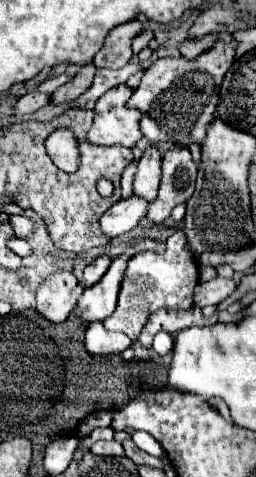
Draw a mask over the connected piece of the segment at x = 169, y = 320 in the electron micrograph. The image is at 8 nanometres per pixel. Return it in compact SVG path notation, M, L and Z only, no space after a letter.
M195 305L187 310L158 311L158 313L154 313L150 317L146 327L142 329L142 333L138 337L138 343L142 347L150 347L150 341L152 341L154 333L158 333L158 331L178 333L180 329L186 329L186 327L203 327L205 325L206 322L202 310Z

